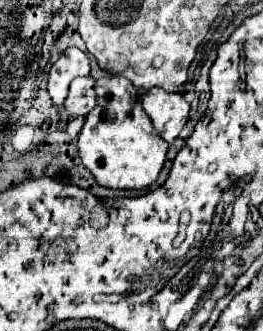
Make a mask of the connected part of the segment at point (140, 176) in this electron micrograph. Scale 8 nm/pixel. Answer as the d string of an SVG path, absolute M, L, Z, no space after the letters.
M107 76L95 82L95 94L97 106L85 118L79 132L81 162L93 174L97 184L105 188L139 190L151 186L165 164L169 144L153 128L141 106L137 88L127 78Z

